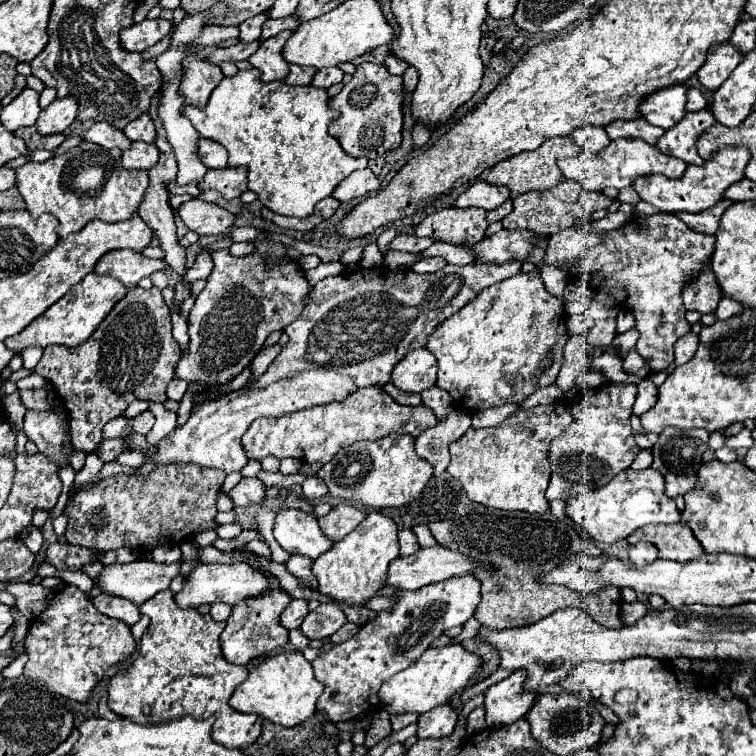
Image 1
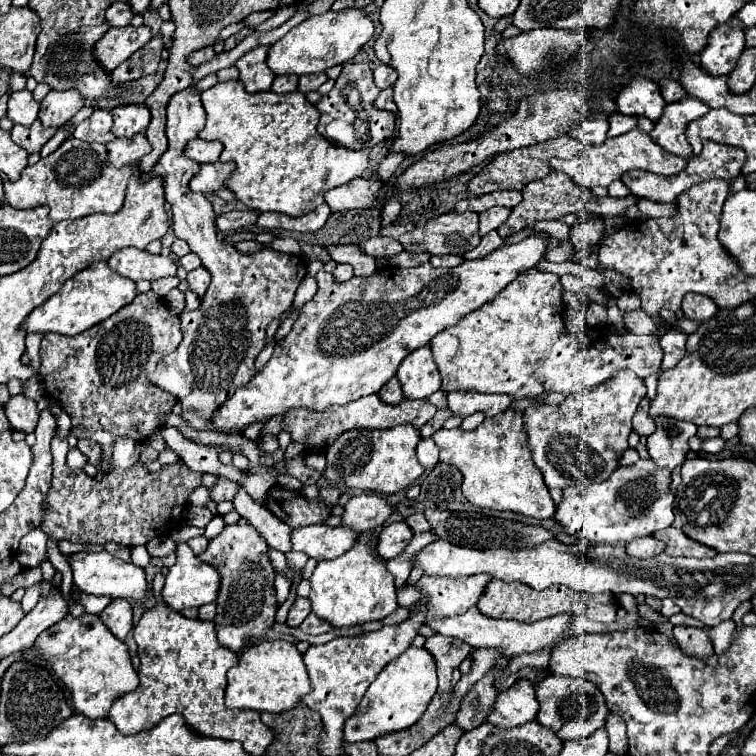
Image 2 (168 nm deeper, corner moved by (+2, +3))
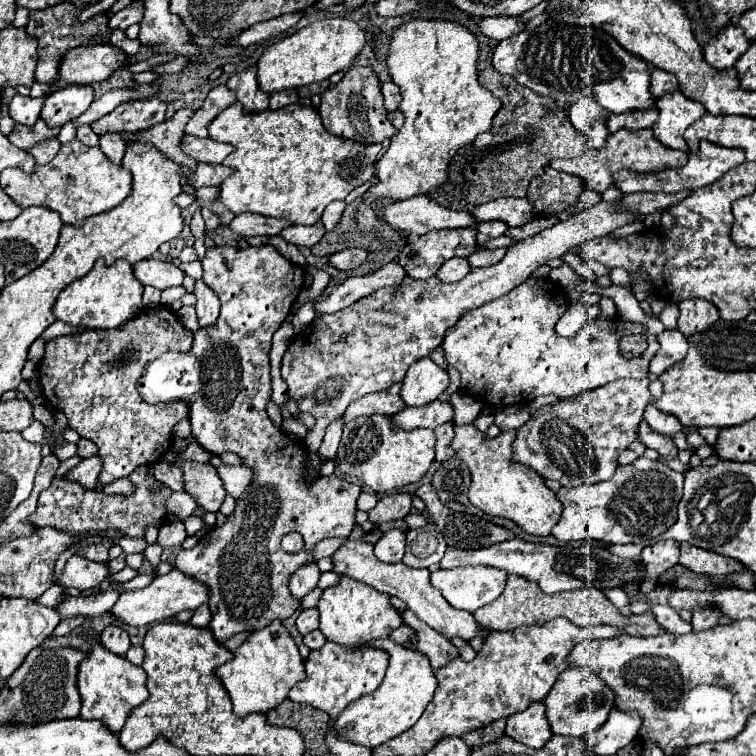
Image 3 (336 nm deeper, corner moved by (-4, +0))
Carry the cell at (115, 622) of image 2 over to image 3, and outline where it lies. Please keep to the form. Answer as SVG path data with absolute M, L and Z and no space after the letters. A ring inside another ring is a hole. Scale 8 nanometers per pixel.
M108 626L102 636L102 646L106 650L110 650L112 654L120 654L120 656L126 656L126 650L130 648L130 638L128 634L120 628L120 626Z

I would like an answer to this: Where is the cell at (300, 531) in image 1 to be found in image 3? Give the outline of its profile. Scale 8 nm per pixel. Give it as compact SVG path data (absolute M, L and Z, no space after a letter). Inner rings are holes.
M356 525L352 534L348 536L348 542L332 556L334 558L334 572L338 574L346 574L358 582L364 582L372 588L376 588L378 592L384 592L388 596L396 596L400 600L404 600L408 604L408 608L428 626L432 626L436 632L444 634L444 636L460 636L464 640L470 640L476 636L478 630L478 622L470 612L464 610L456 610L452 606L448 606L448 602L444 602L442 594L428 582L430 572L426 568L410 568L402 562L398 564L384 564L380 562L374 552L372 546L368 546L366 542L360 542L360 534L364 534L360 525Z

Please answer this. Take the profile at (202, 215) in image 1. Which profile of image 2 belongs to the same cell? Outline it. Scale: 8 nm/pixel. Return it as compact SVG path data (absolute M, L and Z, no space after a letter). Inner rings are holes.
M230 211L230 213L216 215L214 225L218 231L234 231L240 227L254 225L256 217L258 217L258 211Z

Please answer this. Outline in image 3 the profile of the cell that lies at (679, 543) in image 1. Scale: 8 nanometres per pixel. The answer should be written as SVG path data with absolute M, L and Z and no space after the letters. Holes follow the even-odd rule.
M682 544L680 552L682 552L680 554L680 564L694 570L694 572L700 572L700 574L718 576L718 574L732 574L732 572L742 572L744 570L744 564L740 564L732 558L720 556L716 552L700 550L696 546Z

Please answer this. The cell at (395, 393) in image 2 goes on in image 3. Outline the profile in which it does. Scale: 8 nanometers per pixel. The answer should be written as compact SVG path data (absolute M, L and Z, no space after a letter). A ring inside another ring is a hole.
M400 382L386 388L386 390L380 390L380 392L372 392L356 402L352 402L344 414L344 422L350 422L352 418L356 416L364 416L364 414L386 414L386 416L392 416L400 410L404 410L404 402L400 398Z

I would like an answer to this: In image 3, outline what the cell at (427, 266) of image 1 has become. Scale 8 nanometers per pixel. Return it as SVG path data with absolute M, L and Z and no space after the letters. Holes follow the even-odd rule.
M452 258L452 260L444 262L444 266L436 272L436 278L450 284L450 282L462 280L468 272L470 272L470 264L466 258Z

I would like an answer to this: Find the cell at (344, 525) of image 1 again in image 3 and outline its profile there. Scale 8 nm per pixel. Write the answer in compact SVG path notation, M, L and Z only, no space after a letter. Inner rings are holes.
M398 492L398 494L382 496L378 500L378 504L368 514L370 514L370 520L374 524L382 524L382 522L404 518L410 512L410 508L412 508L412 494Z

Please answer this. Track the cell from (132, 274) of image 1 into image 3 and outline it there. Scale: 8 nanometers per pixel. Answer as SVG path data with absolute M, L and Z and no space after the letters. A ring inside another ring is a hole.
M140 260L134 264L134 276L144 286L154 286L158 290L180 286L184 280L184 272L178 266L162 260Z

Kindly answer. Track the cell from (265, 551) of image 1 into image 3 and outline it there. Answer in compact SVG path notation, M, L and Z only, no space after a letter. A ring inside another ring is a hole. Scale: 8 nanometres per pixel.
M274 620L266 628L252 632L238 648L234 648L232 660L216 668L214 674L228 690L228 696L234 704L234 714L246 716L254 712L268 712L286 700L288 690L304 678L304 660L298 654L288 630L280 620Z

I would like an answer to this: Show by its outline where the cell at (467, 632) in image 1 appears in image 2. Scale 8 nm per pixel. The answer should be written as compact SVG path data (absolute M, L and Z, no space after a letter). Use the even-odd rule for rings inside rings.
M434 635L426 639L424 647L434 655L438 665L438 693L440 695L452 693L454 685L460 679L458 665L470 655L472 647L462 639L454 639L446 635Z

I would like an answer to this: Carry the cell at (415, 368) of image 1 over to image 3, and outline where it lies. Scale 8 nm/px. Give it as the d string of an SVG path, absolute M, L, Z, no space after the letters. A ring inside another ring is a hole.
M422 358L408 370L402 382L402 400L406 406L426 406L434 402L448 386L448 374L430 358Z

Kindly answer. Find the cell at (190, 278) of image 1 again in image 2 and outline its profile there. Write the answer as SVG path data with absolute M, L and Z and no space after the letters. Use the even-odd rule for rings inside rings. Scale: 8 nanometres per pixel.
M196 267L196 269L192 269L190 273L188 273L188 277L186 277L186 281L190 283L190 289L192 291L196 291L200 297L206 293L206 289L208 289L208 285L210 285L210 273L206 271L206 267Z

